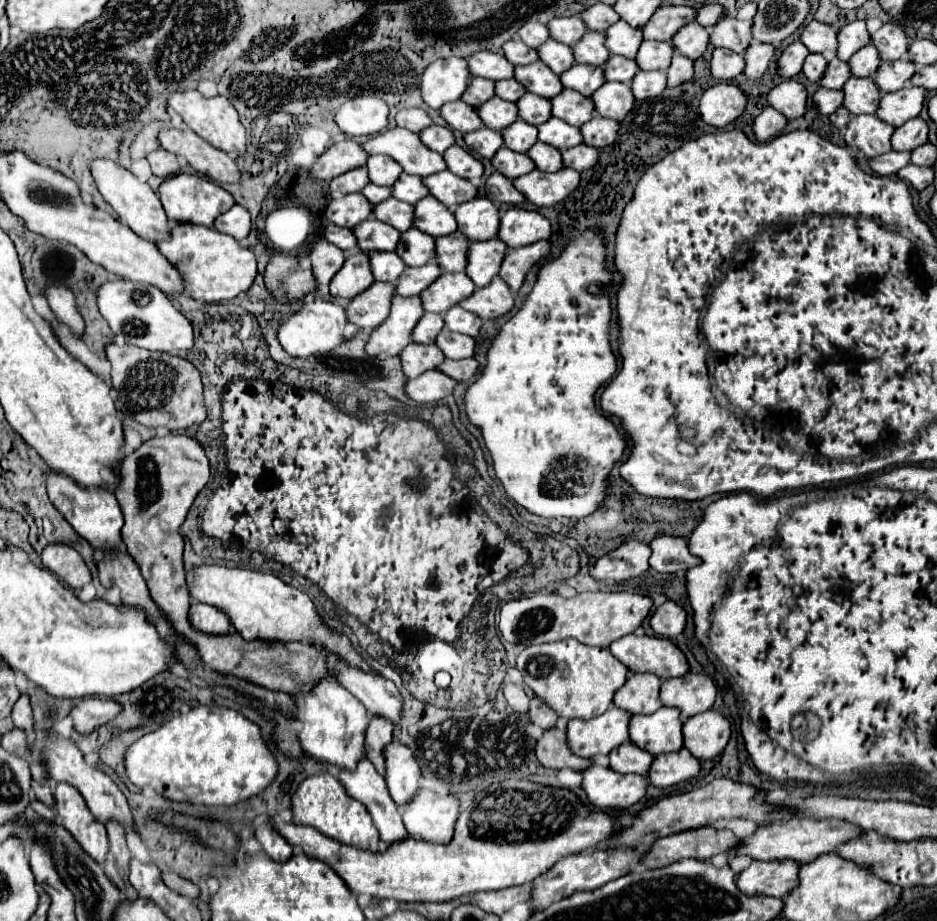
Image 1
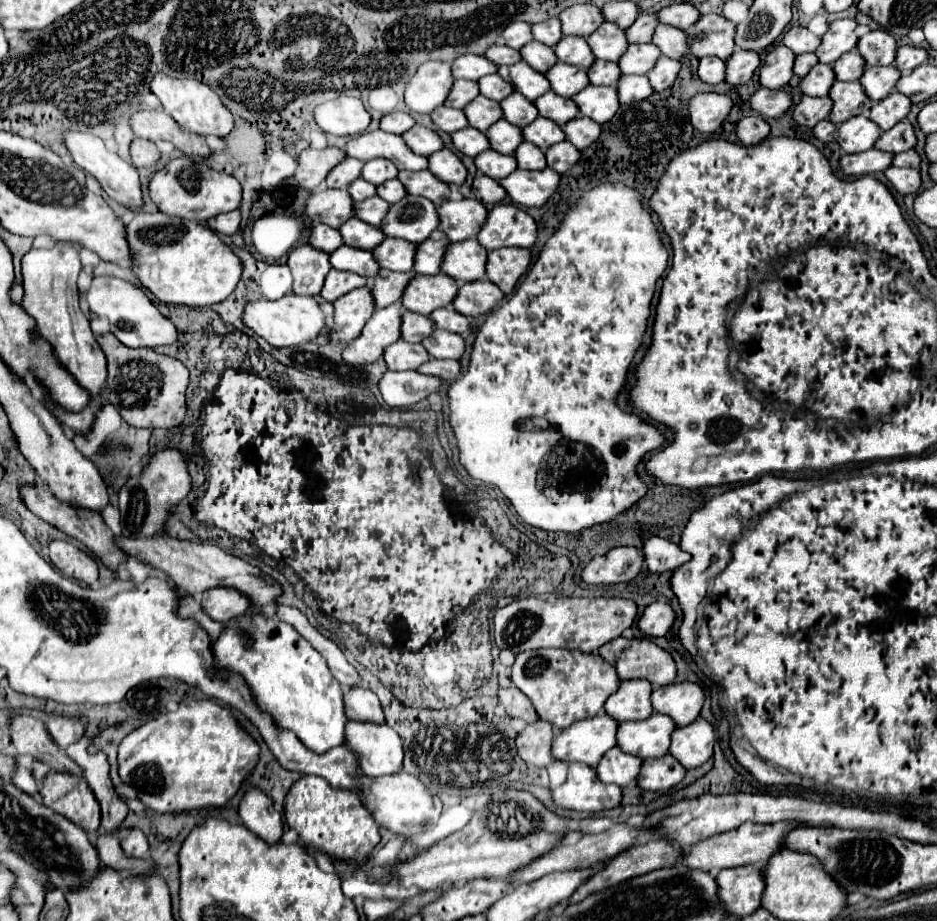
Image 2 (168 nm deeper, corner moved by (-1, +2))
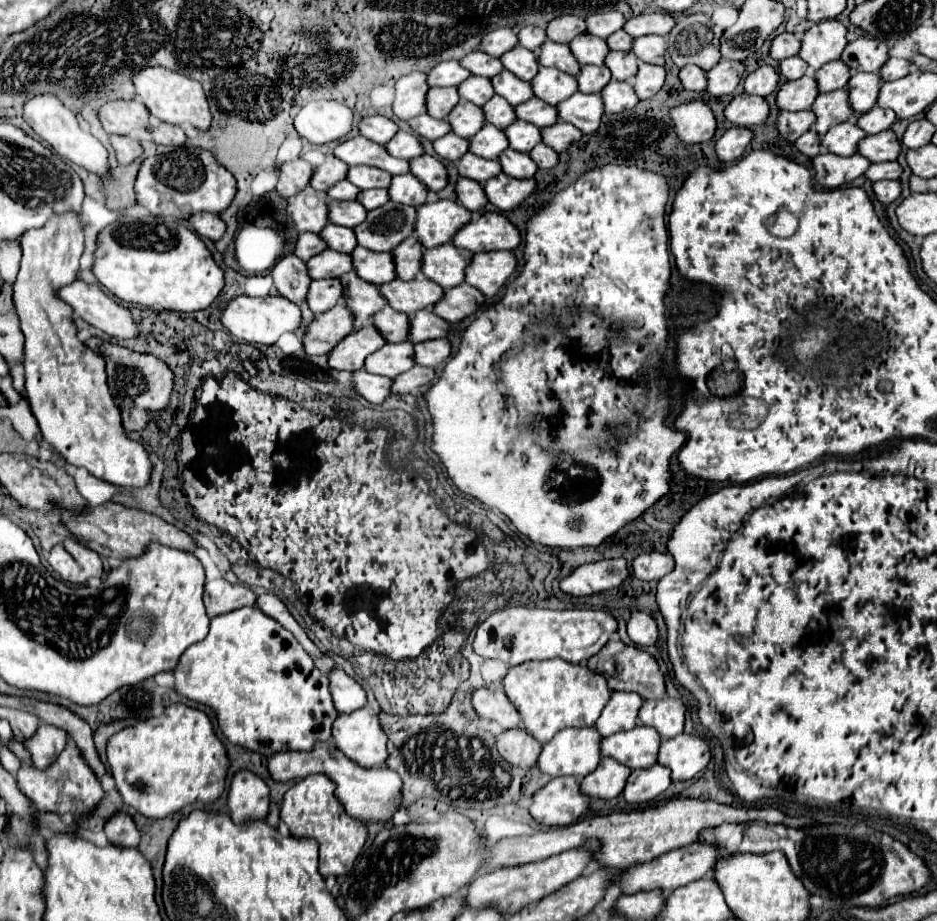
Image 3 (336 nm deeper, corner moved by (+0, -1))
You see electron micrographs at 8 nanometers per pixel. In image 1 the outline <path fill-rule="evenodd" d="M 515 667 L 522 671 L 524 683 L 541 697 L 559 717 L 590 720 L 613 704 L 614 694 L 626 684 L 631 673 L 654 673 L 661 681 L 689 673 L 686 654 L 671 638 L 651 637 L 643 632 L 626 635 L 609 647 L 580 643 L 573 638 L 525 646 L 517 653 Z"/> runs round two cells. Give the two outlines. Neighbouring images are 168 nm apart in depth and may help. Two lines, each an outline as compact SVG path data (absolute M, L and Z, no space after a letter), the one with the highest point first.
M643 632L626 635L609 645L610 652L627 665L631 673L654 673L661 681L667 681L675 677L682 677L689 673L689 661L686 654L671 638L660 636L651 637Z
M573 638L525 646L523 651L517 653L515 667L522 671L523 682L536 696L541 697L559 717L568 717L570 720L590 720L599 717L611 707L614 694L626 684L627 677L631 674L627 665L622 664L622 661L610 652L609 647L586 645Z

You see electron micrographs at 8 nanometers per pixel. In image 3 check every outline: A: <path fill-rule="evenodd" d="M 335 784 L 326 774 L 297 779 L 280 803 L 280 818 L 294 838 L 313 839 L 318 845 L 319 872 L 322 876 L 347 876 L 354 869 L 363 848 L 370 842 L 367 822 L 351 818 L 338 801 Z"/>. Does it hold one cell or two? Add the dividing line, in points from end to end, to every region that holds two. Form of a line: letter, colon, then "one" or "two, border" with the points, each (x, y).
A: one

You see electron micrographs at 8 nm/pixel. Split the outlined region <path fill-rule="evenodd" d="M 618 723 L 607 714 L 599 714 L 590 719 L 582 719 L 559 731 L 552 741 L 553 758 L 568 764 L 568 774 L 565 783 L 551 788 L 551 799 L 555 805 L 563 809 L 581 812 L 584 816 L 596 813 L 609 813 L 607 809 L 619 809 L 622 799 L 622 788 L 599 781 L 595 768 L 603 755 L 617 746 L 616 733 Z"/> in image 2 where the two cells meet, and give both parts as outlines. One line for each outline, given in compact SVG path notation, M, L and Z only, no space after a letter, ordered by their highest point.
M599 714L590 719L582 719L559 731L552 741L551 753L553 758L566 764L573 762L583 763L585 766L597 768L603 755L617 746L616 733L618 723L607 714Z
M583 763L568 764L565 783L551 788L551 799L563 809L581 812L584 816L609 813L607 809L619 809L622 788L599 781L595 770Z

